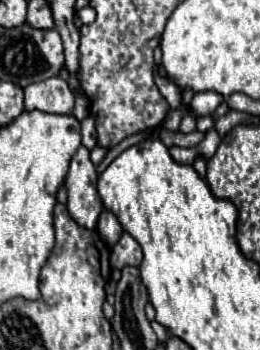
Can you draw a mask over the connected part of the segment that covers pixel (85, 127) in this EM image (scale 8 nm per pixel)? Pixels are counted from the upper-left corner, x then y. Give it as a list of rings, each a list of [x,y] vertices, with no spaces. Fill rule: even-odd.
[[[90,116],[82,120],[82,146],[86,146],[88,150],[92,150],[96,146],[96,128],[94,128],[94,120]]]

